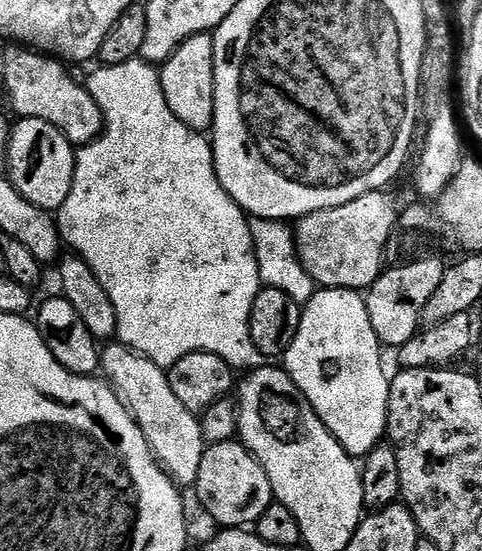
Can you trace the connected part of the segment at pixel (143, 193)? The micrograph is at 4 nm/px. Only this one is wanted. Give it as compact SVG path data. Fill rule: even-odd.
M139 58L120 62L120 66L98 66L95 69L95 72L89 73L88 87L92 98L100 106L104 127L98 139L77 149L72 190L68 190L68 198L64 198L64 206L58 208L56 223L63 245L71 253L85 260L92 274L96 274L100 286L104 286L104 294L112 298L112 306L116 310L118 319L117 339L131 352L146 356L164 370L169 370L176 362L180 362L184 354L193 352L216 354L224 358L224 362L228 362L231 368L241 370L243 373L255 372L257 368L267 367L268 358L250 341L250 315L252 306L256 302L256 294L260 291L258 263L252 246L250 220L247 213L243 212L242 207L222 189L222 183L218 181L211 141L203 133L193 132L191 128L184 126L184 122L180 122L180 118L176 118L176 114L168 110L168 102L164 98L162 89L162 78L155 65Z

